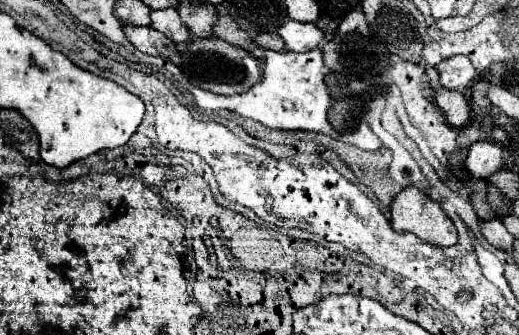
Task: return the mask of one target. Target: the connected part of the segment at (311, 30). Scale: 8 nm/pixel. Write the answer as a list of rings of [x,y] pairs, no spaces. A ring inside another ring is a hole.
[[[295,20],[283,24],[277,32],[285,40],[285,46],[293,52],[309,52],[317,48],[325,38],[325,34],[317,28],[317,24],[303,24]]]

